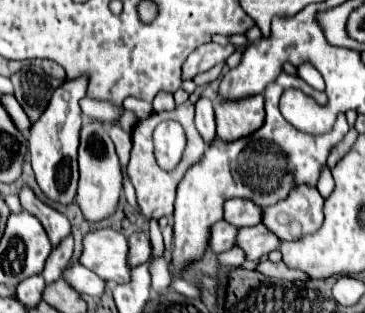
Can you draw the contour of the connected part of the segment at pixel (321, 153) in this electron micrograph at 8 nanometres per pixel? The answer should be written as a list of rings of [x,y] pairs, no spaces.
[[[281,72],[277,80],[273,80],[263,96],[265,96],[265,124],[251,136],[243,140],[235,140],[231,144],[223,144],[217,140],[207,148],[203,158],[187,170],[185,178],[179,182],[177,200],[175,200],[175,216],[173,216],[173,250],[171,250],[171,266],[175,274],[183,274],[183,268],[189,268],[195,260],[201,260],[209,250],[211,228],[215,222],[223,220],[223,204],[235,196],[249,196],[255,204],[267,208],[287,196],[295,184],[317,184],[319,170],[327,160],[329,150],[349,132],[349,122],[345,114],[339,114],[331,132],[321,136],[311,136],[299,132],[279,112],[279,98],[287,88],[303,90],[305,94],[315,94],[301,76],[291,76]]]

